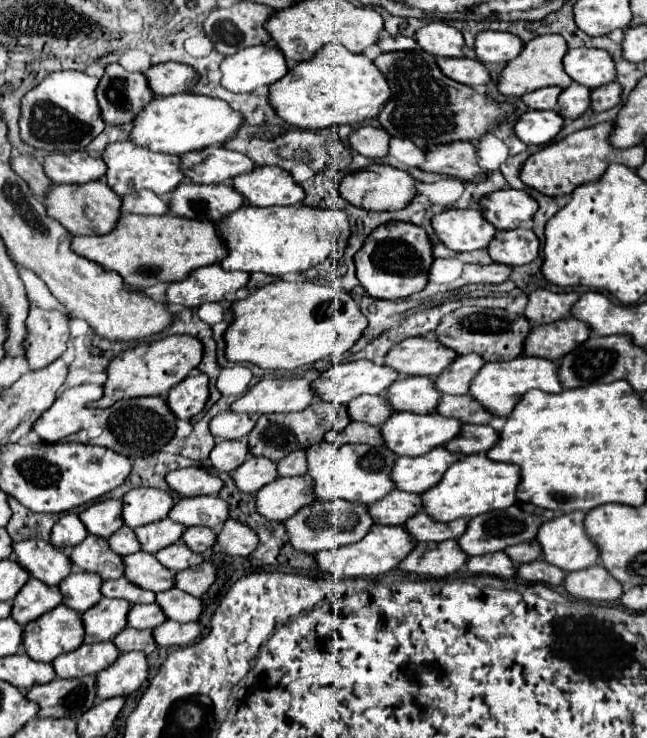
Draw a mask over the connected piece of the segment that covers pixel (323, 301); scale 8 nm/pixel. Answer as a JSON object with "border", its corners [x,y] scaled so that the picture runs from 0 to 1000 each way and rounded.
{"border":[[[430,379],[362,409],[362,436],[346,453],[349,482],[359,491],[389,491],[402,499],[454,501],[510,480],[538,477],[569,442],[566,428],[538,396],[519,385]]]}

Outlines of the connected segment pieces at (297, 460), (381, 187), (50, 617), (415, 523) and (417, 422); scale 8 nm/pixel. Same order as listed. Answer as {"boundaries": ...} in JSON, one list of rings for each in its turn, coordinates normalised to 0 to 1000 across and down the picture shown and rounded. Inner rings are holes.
{"boundaries":[[[[454,610],[448,618],[439,618],[430,626],[430,645],[467,645],[473,640],[473,615],[470,610]]],[[[575,222],[569,230],[532,238],[522,257],[541,276],[563,285],[621,285],[643,266],[643,244],[618,228],[600,222]]],[[[90,821],[37,848],[34,878],[49,894],[80,897],[96,883],[121,878],[127,867],[130,848],[124,832],[102,821]]],[[[646,694],[624,710],[624,715],[643,734],[683,734],[683,732],[711,729],[720,718],[720,705],[714,702],[696,710],[683,710],[683,707],[671,707],[655,694]]],[[[609,558],[603,564],[603,569],[597,569],[597,575],[590,575],[587,585],[594,591],[594,602],[612,612],[615,618],[652,618],[658,612],[665,612],[674,604],[686,604],[692,596],[699,596],[702,591],[708,591],[714,575],[702,566],[686,566],[674,558],[668,561],[637,561],[637,558]]]]}

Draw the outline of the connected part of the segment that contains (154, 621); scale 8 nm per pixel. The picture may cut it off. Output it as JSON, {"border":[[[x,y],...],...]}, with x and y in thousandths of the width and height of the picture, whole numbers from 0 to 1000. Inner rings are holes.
{"border":[[[210,818],[201,824],[198,829],[198,848],[201,851],[241,851],[257,840],[257,835],[250,832],[250,827],[244,824],[244,818]]]}

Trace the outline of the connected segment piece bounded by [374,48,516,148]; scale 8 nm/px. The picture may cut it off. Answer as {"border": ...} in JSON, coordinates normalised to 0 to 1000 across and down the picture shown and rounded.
{"border":[[[652,65],[631,70],[590,70],[578,87],[606,122],[603,136],[584,154],[590,173],[612,187],[637,190],[646,201],[696,195],[705,190],[739,190],[798,149],[794,141],[764,138],[751,127],[739,127],[733,119],[689,106],[671,76]]]}

